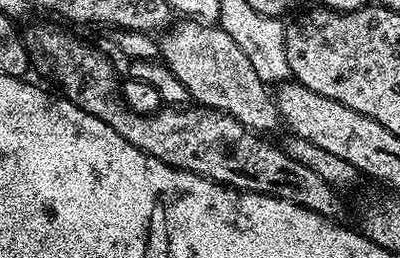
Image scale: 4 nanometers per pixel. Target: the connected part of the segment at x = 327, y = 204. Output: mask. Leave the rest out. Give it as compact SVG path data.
M35 25L26 30L25 40L31 64L36 70L39 68L41 76L56 81L62 96L113 127L121 139L133 143L142 153L161 159L175 169L210 177L242 193L289 199L322 217L335 219L342 211L340 194L321 175L309 171L309 167L294 161L280 146L278 149L270 145L267 142L270 140L251 132L229 114L202 107L164 107L158 113L138 113L123 100L121 77L115 74L114 63L101 50L51 25Z

